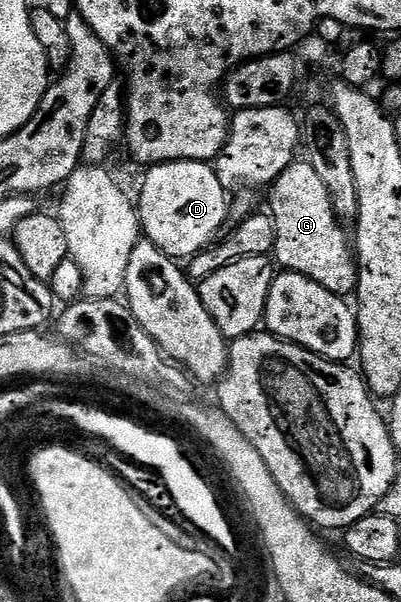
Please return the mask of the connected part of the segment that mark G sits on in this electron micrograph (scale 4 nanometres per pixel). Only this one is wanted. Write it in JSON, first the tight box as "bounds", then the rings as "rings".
{"bounds":[267,160,357,296],"rings":[[[294,160],[286,170],[273,181],[269,191],[271,192],[269,194],[269,206],[267,206],[267,210],[268,213],[273,215],[273,219],[275,220],[275,248],[273,249],[272,257],[275,259],[276,265],[280,267],[282,271],[291,274],[302,274],[311,280],[315,280],[315,284],[323,284],[323,288],[327,288],[327,292],[331,292],[332,294],[339,294],[342,296],[352,295],[357,289],[357,260],[355,257],[355,250],[351,245],[350,235],[349,238],[345,235],[345,233],[347,233],[346,227],[338,221],[333,211],[332,200],[327,192],[327,187],[323,184],[322,178],[315,172],[315,168],[312,167],[312,164],[307,160]]]}

